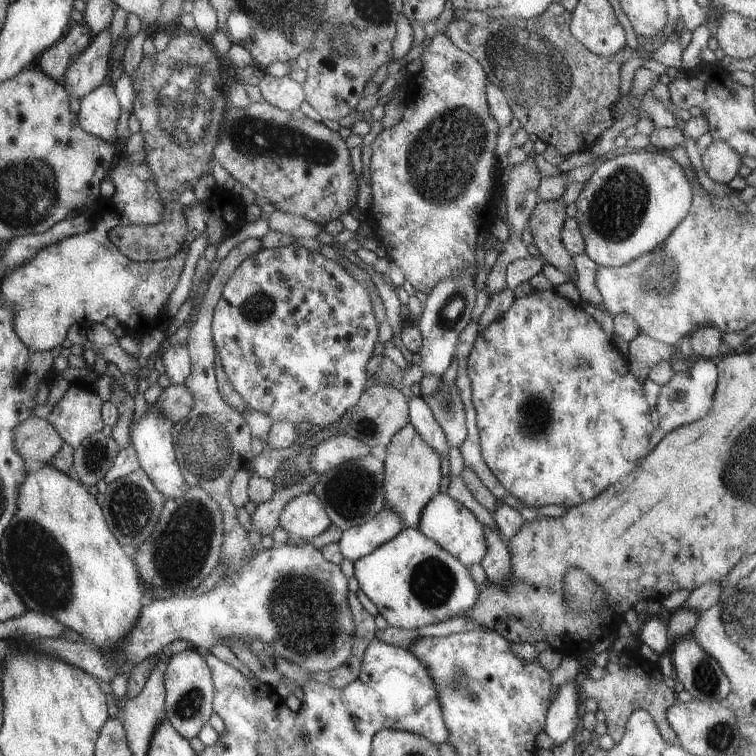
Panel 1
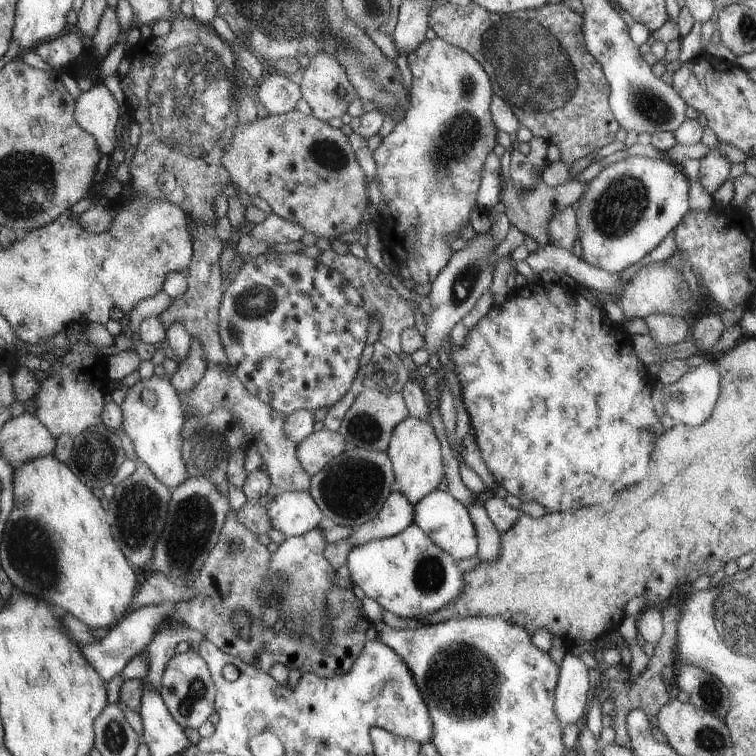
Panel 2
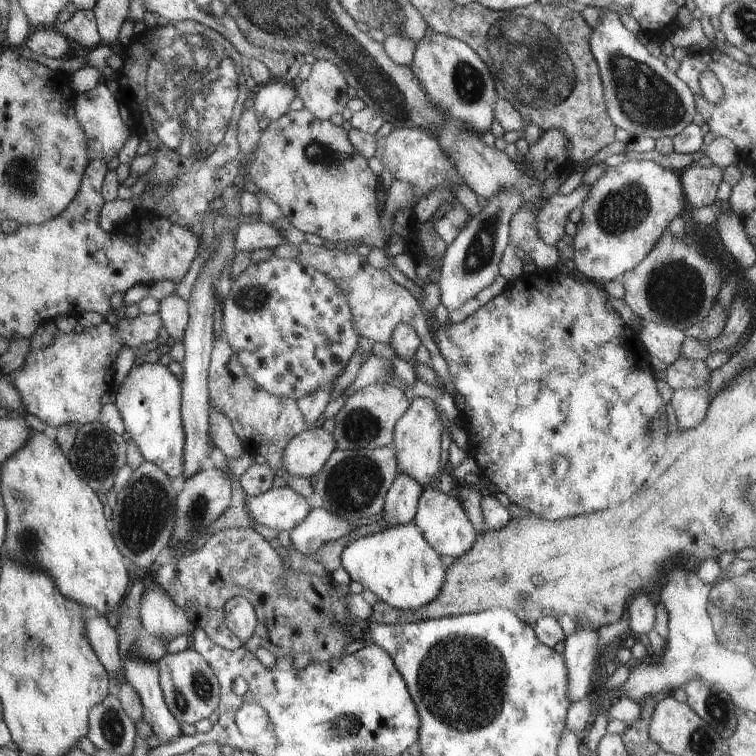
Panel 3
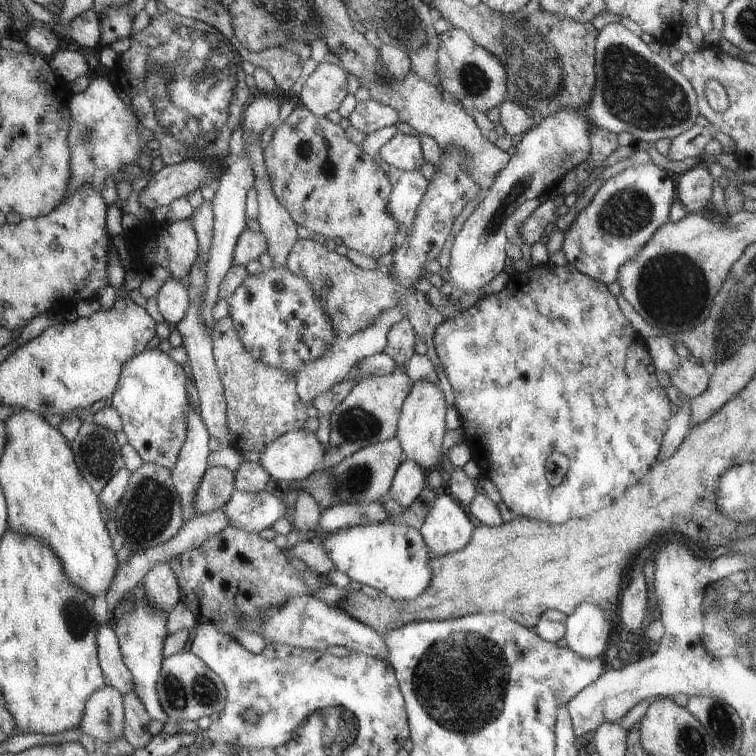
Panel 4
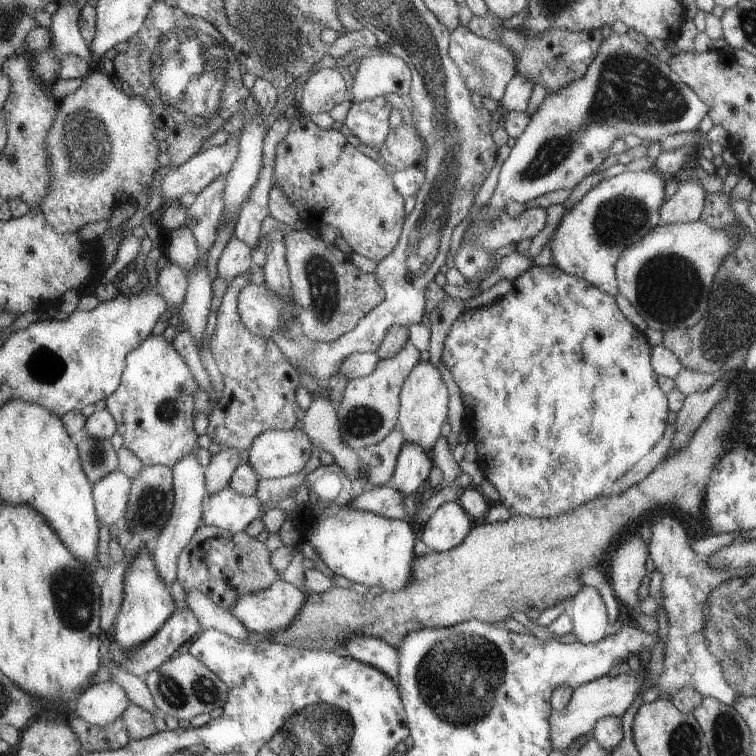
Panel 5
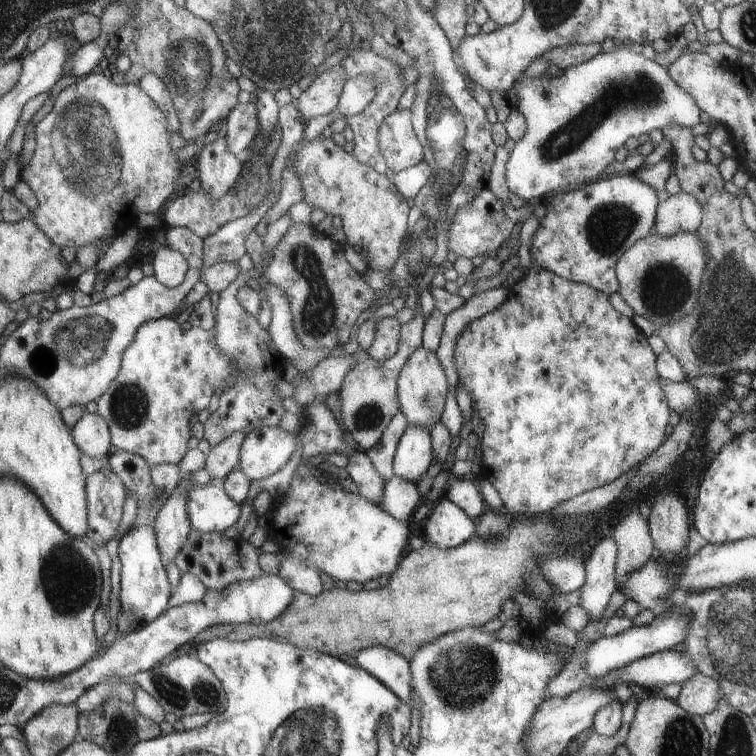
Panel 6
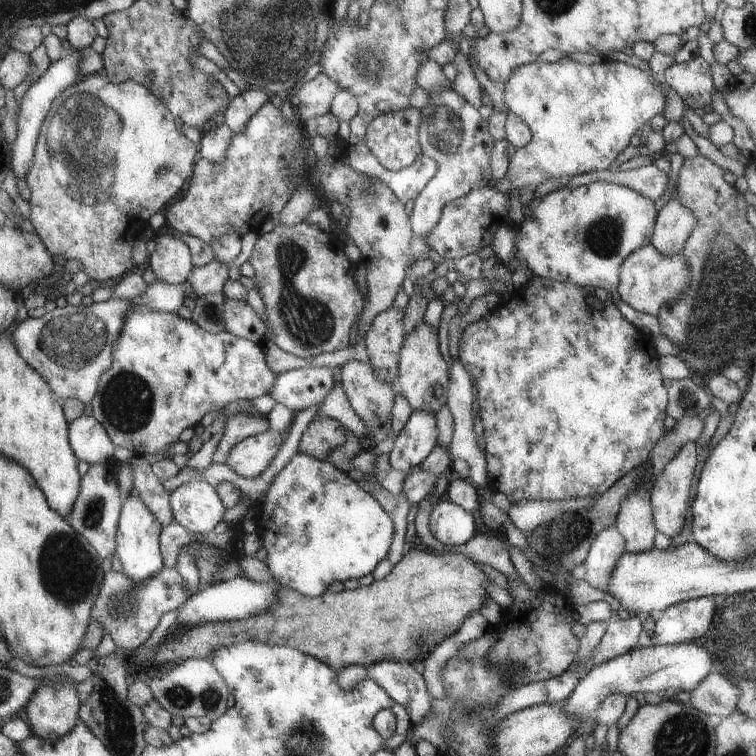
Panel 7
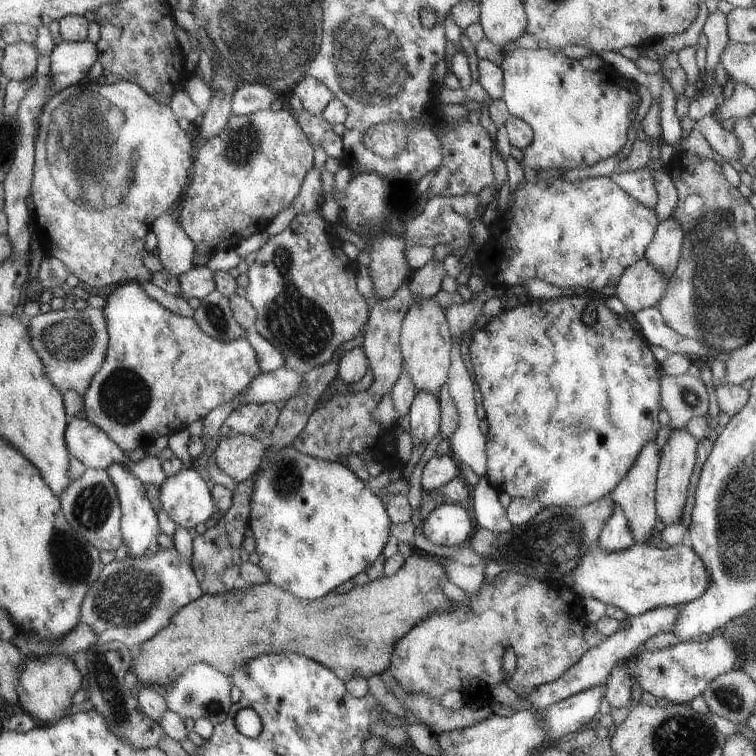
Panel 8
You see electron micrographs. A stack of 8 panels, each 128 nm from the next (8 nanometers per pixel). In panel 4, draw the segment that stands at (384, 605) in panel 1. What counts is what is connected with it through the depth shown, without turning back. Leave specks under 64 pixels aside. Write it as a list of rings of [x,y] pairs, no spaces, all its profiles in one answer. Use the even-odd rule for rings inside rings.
[[[372,522],[338,530],[321,542],[334,567],[360,584],[368,585],[394,601],[408,601],[418,598],[430,588],[434,570],[430,568],[429,547],[421,532],[406,524]]]

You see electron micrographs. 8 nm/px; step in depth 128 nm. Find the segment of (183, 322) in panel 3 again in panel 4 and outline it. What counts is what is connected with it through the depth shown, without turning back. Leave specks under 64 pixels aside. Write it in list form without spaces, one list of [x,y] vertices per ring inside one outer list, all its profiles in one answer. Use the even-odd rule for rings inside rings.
[[[168,278],[156,295],[158,310],[165,322],[174,327],[186,316],[190,308],[190,296],[187,288],[176,278]]]

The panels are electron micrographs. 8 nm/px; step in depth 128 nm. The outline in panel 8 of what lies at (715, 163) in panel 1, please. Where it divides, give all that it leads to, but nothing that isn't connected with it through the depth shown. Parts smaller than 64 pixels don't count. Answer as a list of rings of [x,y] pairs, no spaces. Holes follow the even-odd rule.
[[[673,217],[658,223],[656,236],[646,249],[645,259],[663,276],[672,276],[681,262],[682,243],[685,241],[685,231]]]

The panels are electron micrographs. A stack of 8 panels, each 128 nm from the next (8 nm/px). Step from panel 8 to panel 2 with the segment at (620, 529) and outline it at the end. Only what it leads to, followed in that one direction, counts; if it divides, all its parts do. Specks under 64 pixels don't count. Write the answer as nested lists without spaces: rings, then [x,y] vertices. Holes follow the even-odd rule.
[[[570,647],[562,660],[561,678],[554,696],[554,710],[562,726],[576,724],[584,715],[584,708],[588,702],[590,690],[590,672],[580,660],[571,652]]]

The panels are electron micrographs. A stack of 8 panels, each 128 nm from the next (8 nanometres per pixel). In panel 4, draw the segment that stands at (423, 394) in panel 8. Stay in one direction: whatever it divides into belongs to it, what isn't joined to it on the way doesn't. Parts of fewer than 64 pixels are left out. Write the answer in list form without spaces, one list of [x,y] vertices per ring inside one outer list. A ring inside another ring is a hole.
[[[404,458],[395,473],[387,496],[407,509],[427,486],[426,477],[427,472],[422,470],[414,460]]]

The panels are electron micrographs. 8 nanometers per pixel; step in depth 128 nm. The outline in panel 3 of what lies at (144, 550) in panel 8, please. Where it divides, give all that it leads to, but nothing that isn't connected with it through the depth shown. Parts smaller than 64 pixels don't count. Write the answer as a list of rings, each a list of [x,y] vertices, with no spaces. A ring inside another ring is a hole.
[[[128,655],[124,660],[124,669],[125,681],[132,684],[140,696],[143,719],[160,738],[162,744],[174,742],[174,738],[182,736],[181,724],[166,705],[158,665]]]

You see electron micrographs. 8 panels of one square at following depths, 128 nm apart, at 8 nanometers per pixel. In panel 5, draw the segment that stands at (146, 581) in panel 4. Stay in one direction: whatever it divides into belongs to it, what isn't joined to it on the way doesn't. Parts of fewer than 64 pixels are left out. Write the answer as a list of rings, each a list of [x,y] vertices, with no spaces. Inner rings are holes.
[[[197,451],[186,454],[182,461],[179,461],[171,470],[173,474],[174,488],[174,510],[166,522],[166,526],[160,532],[157,540],[153,543],[154,551],[152,558],[154,566],[157,567],[158,574],[166,586],[171,587],[172,582],[177,579],[177,563],[179,555],[184,546],[190,543],[192,536],[201,528],[201,518],[203,514],[202,501],[207,495],[206,492],[206,468],[197,459]]]

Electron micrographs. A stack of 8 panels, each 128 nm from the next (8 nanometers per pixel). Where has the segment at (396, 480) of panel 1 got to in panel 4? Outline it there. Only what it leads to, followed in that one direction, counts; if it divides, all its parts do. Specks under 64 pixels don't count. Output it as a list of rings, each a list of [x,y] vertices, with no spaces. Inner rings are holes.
[[[413,382],[408,398],[402,406],[401,419],[396,437],[400,442],[404,458],[414,460],[427,473],[434,468],[442,454],[442,436],[446,432],[446,400],[444,392],[432,382]]]

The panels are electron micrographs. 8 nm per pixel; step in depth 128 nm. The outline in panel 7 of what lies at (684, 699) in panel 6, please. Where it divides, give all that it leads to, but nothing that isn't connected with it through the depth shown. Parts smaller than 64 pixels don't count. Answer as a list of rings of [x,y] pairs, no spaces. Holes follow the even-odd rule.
[[[712,672],[691,694],[690,706],[707,715],[730,716],[737,710],[743,690],[724,672]]]

